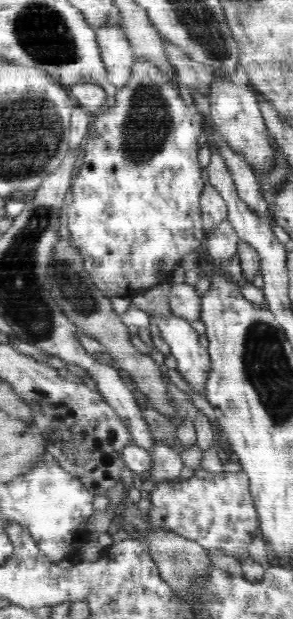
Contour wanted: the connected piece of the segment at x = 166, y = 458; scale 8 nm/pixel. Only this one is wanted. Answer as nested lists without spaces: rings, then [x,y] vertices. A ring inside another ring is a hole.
[[[155,441],[152,458],[151,471],[149,477],[156,484],[170,483],[179,480],[179,473],[185,469],[181,455],[174,451],[172,447]]]

